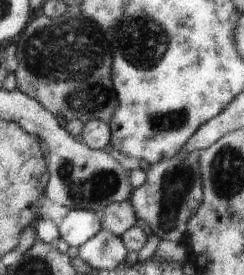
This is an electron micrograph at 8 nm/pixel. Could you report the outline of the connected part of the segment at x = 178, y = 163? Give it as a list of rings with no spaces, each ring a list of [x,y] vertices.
[[[199,152],[175,155],[171,159],[150,166],[145,166],[147,180],[142,186],[132,192],[131,204],[135,208],[135,216],[144,220],[152,230],[152,234],[160,240],[183,242],[187,233],[188,220],[196,215],[196,210],[202,201],[202,180],[200,180],[200,168],[198,166]]]

